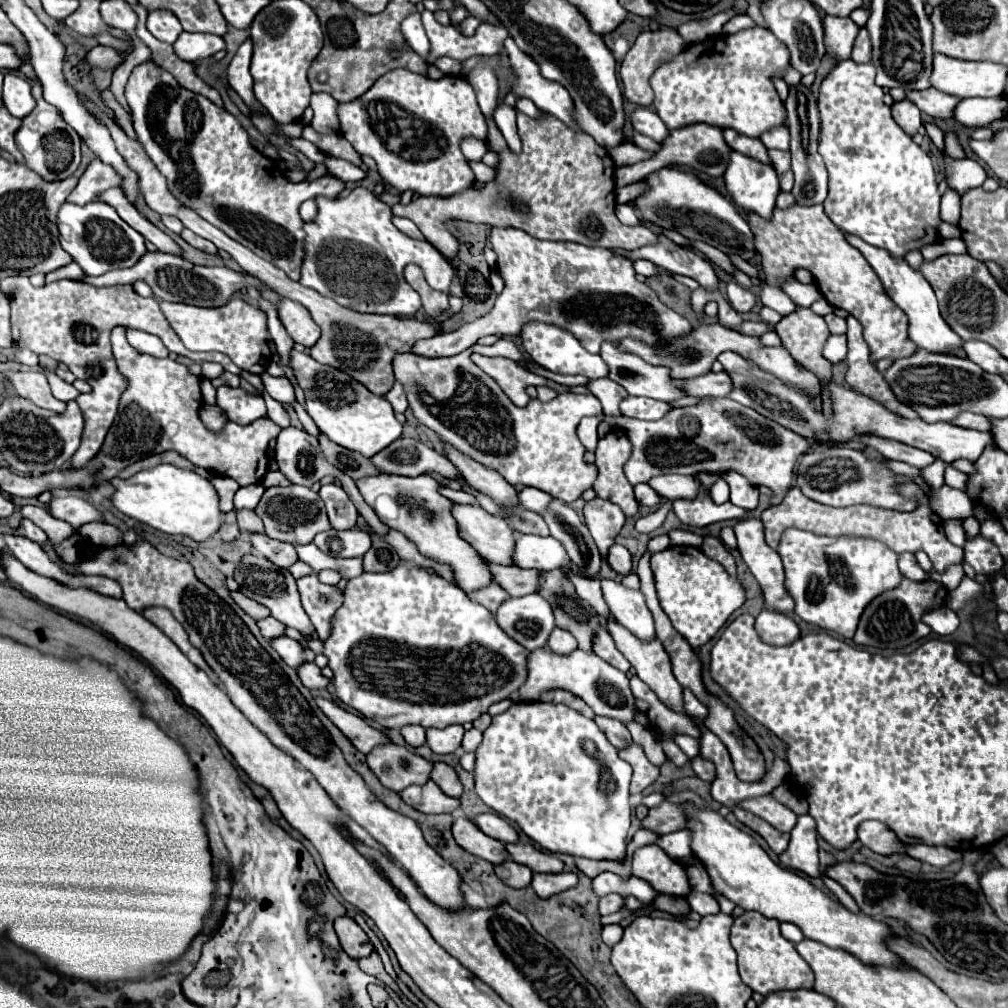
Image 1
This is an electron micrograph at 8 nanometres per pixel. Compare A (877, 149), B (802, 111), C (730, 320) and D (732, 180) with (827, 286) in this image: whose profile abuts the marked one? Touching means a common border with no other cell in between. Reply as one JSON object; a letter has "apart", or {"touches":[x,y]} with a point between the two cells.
{"A":{"touches":[832,221]},"B":{"touches":[809,205]},"C":"apart","D":{"touches":[763,217]}}

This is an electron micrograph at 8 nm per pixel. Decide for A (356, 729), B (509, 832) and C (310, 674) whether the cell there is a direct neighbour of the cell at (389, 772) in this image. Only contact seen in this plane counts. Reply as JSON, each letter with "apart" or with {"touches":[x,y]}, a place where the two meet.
{"A":{"touches":[376,746]},"B":"apart","C":"apart"}

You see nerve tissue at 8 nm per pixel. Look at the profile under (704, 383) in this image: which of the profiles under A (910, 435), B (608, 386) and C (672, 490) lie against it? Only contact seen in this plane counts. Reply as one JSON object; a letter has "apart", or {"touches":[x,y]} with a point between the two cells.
{"A":{"touches":[731,380]},"B":"apart","C":"apart"}

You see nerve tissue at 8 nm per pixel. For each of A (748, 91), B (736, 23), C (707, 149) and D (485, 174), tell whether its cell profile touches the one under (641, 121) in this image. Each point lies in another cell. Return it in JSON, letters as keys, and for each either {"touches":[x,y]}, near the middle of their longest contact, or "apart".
{"A":{"touches":[660,118]},"B":"apart","C":{"touches":[665,137]},"D":"apart"}

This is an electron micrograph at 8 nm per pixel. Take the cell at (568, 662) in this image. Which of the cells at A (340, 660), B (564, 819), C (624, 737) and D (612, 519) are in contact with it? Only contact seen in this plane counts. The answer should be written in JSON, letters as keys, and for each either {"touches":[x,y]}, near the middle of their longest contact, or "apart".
{"A":{"touches":[527,671]},"B":{"touches":[529,701]},"C":{"touches":[611,718]},"D":"apart"}

